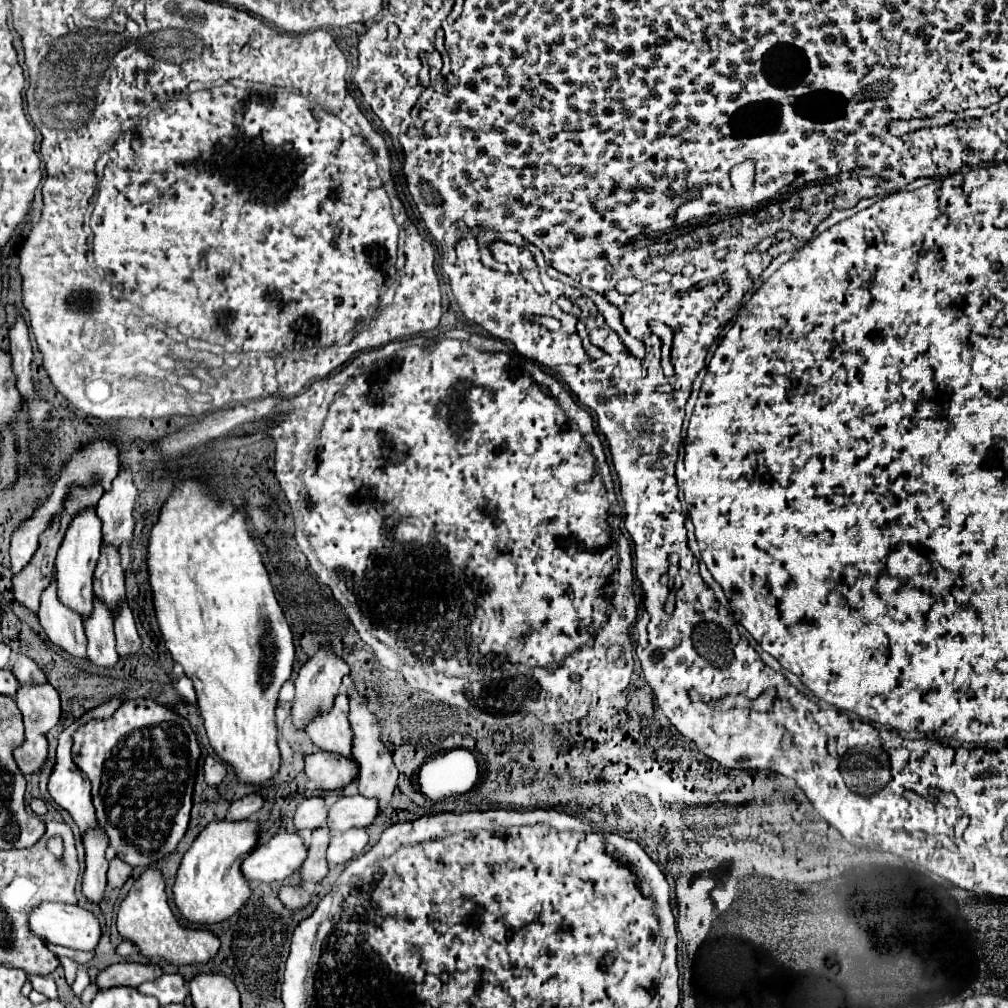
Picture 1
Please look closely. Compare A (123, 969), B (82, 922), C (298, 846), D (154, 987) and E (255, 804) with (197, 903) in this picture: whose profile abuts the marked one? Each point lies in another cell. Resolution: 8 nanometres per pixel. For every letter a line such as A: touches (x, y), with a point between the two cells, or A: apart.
A: apart
B: apart
C: touches (242, 862)
D: apart
E: touches (235, 820)

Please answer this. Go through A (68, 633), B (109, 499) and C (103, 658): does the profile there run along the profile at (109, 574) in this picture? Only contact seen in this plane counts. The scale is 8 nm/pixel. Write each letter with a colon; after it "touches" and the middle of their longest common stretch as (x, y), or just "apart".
A: apart
B: touches (110, 543)
C: touches (104, 602)

